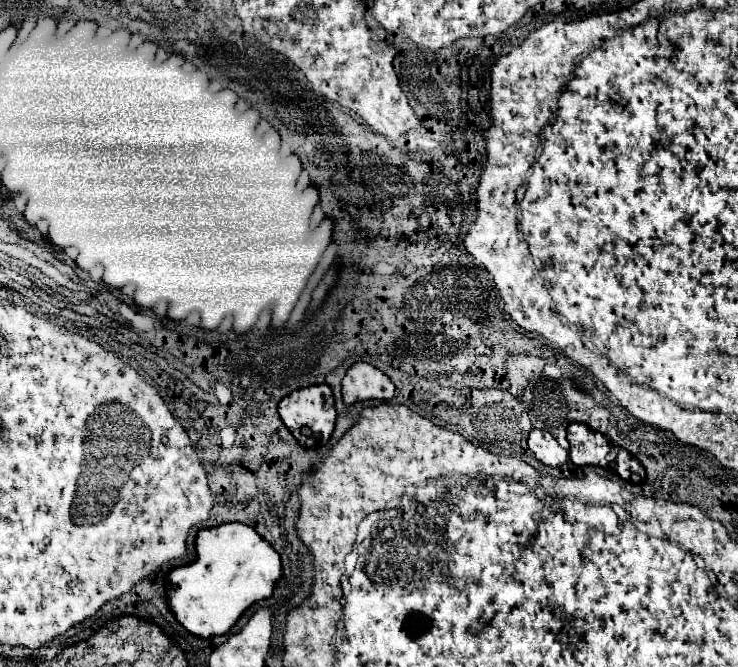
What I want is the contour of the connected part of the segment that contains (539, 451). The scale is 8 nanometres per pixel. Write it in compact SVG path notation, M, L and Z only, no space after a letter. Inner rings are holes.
M533 429L529 433L529 449L535 453L535 457L549 467L561 467L567 463L569 459L569 451L563 449L557 439L553 439L553 435L549 435L547 431L541 429Z

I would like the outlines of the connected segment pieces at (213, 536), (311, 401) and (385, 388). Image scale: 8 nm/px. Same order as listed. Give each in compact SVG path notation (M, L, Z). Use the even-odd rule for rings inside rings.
M225 523L201 529L197 535L197 561L167 575L169 607L177 621L197 637L225 635L247 607L269 599L283 577L279 553L249 525Z
M309 385L305 389L293 391L291 395L283 397L279 401L277 411L279 411L279 417L285 423L285 427L297 439L297 443L307 449L315 449L323 443L327 443L335 429L335 419L337 419L335 401L333 401L333 393L327 385Z
M355 363L343 379L343 401L353 405L375 397L395 397L393 381L369 363Z

